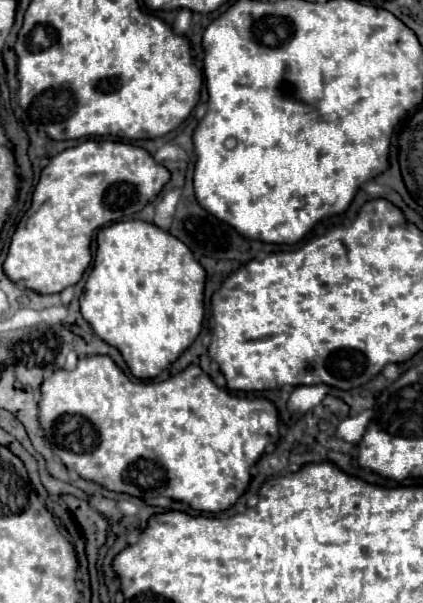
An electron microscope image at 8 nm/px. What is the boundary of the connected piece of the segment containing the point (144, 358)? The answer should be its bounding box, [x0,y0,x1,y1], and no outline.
[81,221,205,379]

